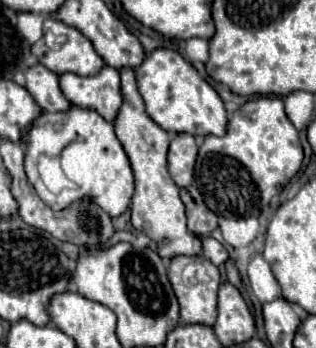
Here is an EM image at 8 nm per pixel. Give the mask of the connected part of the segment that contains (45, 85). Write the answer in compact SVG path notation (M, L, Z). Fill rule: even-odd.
M41 63L27 69L25 73L25 89L33 95L37 105L47 111L47 113L57 113L57 111L67 111L71 103L67 97L63 97L63 91L59 87L59 75L43 67Z

